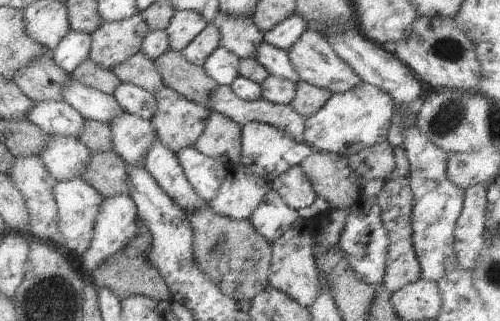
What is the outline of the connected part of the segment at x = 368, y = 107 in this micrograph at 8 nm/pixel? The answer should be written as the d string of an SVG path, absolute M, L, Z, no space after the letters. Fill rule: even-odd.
M363 83L352 91L332 94L326 105L305 120L304 143L314 152L352 155L387 141L388 129L395 116L394 101L388 93Z

